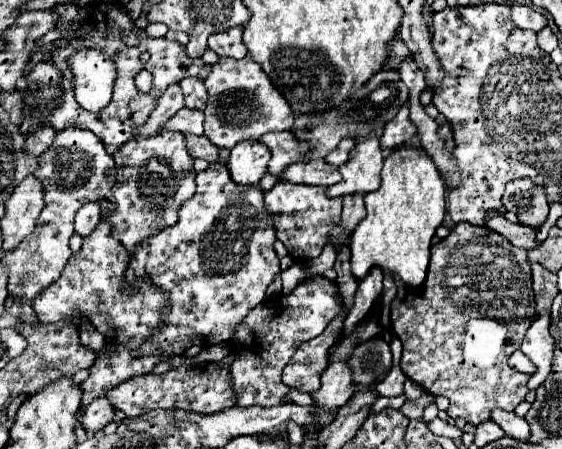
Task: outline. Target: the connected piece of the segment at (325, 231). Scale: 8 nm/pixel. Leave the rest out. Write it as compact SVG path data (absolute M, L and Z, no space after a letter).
M279 180L269 192L265 192L265 208L275 216L277 238L285 244L293 260L311 260L317 258L331 234L341 224L343 196L329 198L327 186L307 186Z

